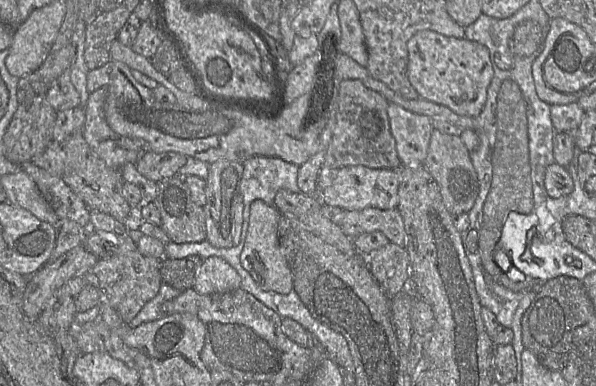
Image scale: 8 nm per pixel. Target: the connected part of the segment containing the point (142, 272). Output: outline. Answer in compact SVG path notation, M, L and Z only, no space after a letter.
M90 210L89 229L113 233L118 239L117 251L110 257L98 259L91 272L99 281L100 303L112 307L124 323L129 324L144 305L158 294L162 284L162 259L142 255L128 234L128 225L109 214Z

